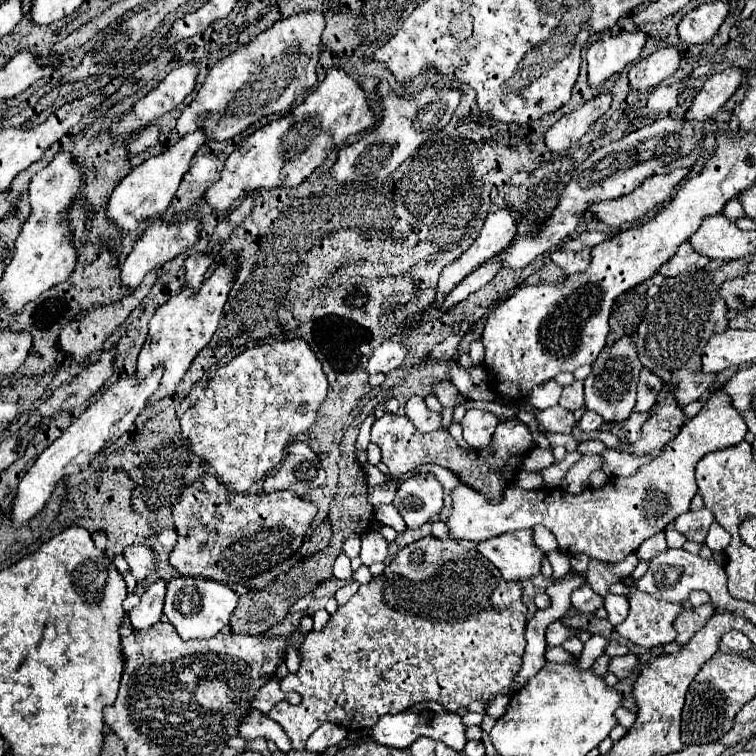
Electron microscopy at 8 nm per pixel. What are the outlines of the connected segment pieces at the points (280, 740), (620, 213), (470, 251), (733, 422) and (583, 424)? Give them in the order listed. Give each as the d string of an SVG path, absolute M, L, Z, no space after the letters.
M253 710L243 718L243 722L239 724L239 736L245 740L267 738L273 740L281 752L291 750L287 734L281 730L281 726L277 726L277 722L273 722L271 718L265 718L265 714L261 714L259 710Z
M677 168L663 176L645 178L643 184L639 184L631 194L615 200L597 202L595 206L589 206L589 212L599 222L615 228L621 228L625 222L641 220L669 200L671 190L687 176L687 172L689 168Z
M501 208L489 214L475 242L457 260L443 268L437 284L437 300L441 302L441 298L445 298L445 294L449 294L449 290L453 290L453 286L457 286L457 282L461 282L461 278L465 278L469 270L473 270L473 266L481 266L481 262L493 258L497 250L503 250L513 240L515 232L517 232L515 210Z
M717 390L711 394L705 410L691 418L679 430L675 440L671 440L659 456L651 458L651 462L641 466L633 476L613 478L613 482L609 478L603 488L585 488L581 494L565 494L561 488L529 492L513 484L505 490L505 498L499 504L491 504L485 496L479 496L477 490L459 484L449 492L451 514L445 520L445 526L459 540L483 542L505 532L543 524L553 532L561 552L587 554L601 562L621 562L647 538L675 522L679 514L689 512L691 500L697 492L695 464L713 450L737 446L745 434L747 426L741 414L733 410L729 396L723 394L723 390Z
M585 412L583 414L583 418L581 418L581 422L579 422L579 428L583 430L583 432L591 432L591 430L599 430L601 426L603 426L603 418L597 414L597 412Z

